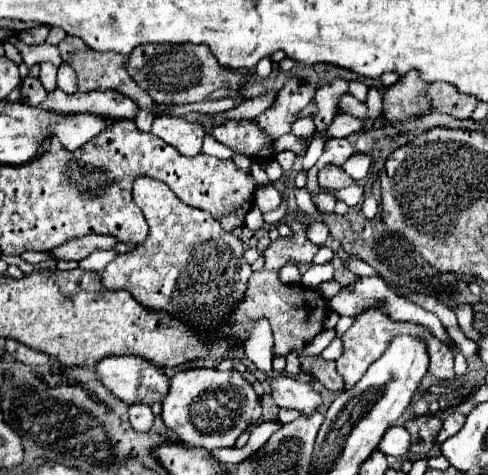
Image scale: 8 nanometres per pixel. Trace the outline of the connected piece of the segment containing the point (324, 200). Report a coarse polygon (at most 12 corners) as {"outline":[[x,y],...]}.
{"outline":[[328,193],[310,194],[320,212],[332,213],[337,198]]}

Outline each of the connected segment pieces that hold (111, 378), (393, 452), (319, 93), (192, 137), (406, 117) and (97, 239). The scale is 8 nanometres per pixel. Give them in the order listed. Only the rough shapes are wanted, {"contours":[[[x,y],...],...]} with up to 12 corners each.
{"contours":[[[106,356],[96,376],[128,406],[162,402],[170,378],[146,358]],[[392,426],[378,448],[386,456],[410,454],[410,434]],[[334,78],[316,90],[316,132],[326,132],[336,116],[338,94],[348,80]],[[156,118],[150,132],[184,156],[202,150],[204,128]],[[418,72],[384,88],[382,116],[394,126],[434,112]],[[82,236],[52,250],[54,260],[82,260],[112,250],[114,236]]]}

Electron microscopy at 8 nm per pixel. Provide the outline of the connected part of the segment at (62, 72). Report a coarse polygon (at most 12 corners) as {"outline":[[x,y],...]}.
{"outline":[[66,62],[58,66],[58,88],[76,92],[76,72]]}

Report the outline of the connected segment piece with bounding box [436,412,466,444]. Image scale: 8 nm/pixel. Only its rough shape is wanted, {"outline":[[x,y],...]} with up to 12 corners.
{"outline":[[460,412],[450,414],[444,420],[438,442],[446,438],[462,428],[466,416]]}

